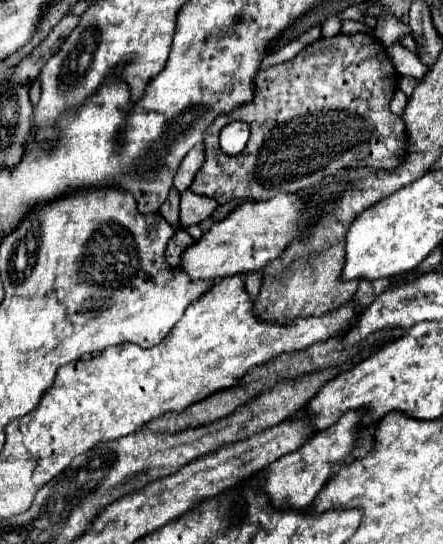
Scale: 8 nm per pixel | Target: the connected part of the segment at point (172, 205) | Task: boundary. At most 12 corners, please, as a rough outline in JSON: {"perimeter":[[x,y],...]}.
{"perimeter":[[175,187],[159,209],[167,223],[179,225],[179,191]]}

